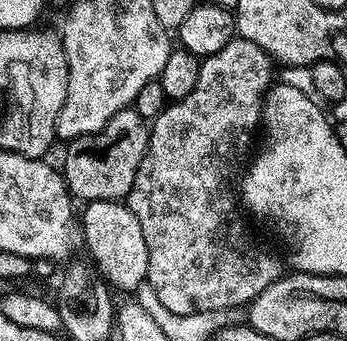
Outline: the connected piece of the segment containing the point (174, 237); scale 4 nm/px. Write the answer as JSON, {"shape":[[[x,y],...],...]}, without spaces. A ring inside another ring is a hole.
{"shape":[[[240,38],[229,40],[223,50],[201,60],[195,90],[191,90],[187,98],[166,103],[165,109],[151,122],[149,145],[143,162],[139,162],[127,206],[131,214],[139,218],[143,242],[147,242],[147,283],[155,290],[155,298],[159,298],[171,314],[228,313],[229,308],[237,308],[240,304],[248,306],[271,286],[271,282],[283,275],[280,258],[260,248],[249,237],[235,187],[250,155],[253,135],[257,128],[259,132],[263,120],[265,97],[275,80],[273,68],[274,61],[255,46],[255,42]]]}

